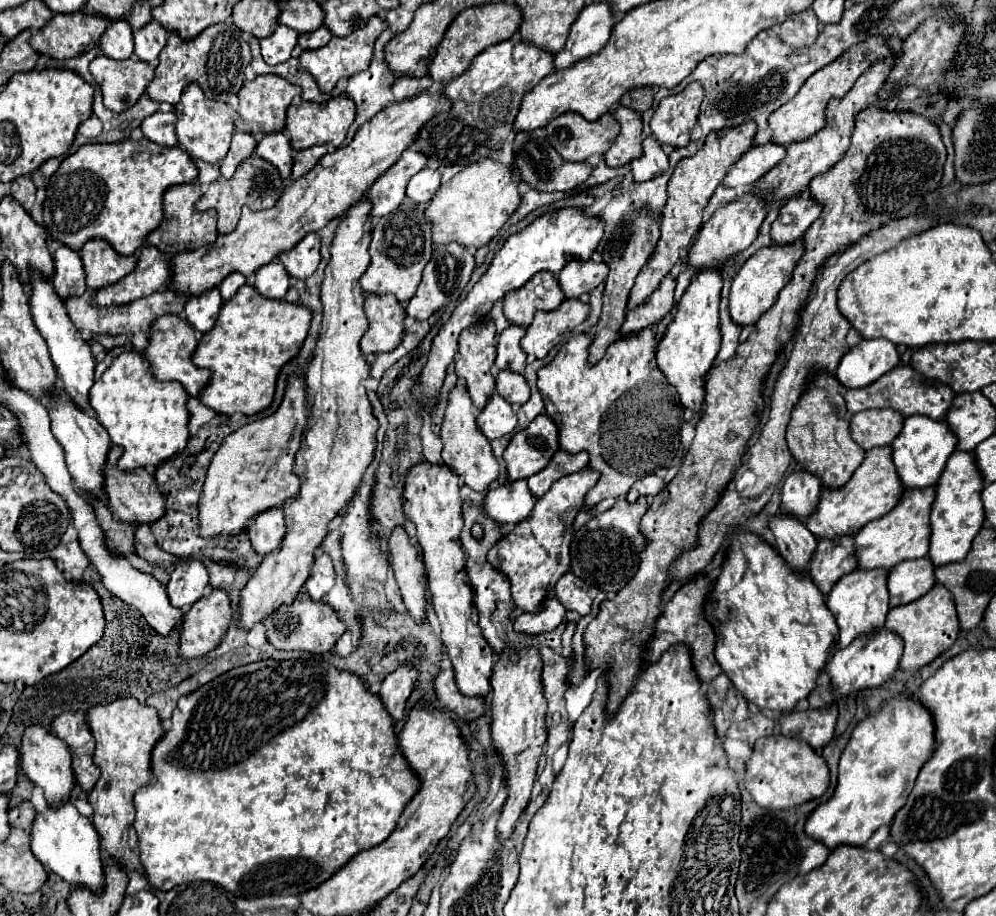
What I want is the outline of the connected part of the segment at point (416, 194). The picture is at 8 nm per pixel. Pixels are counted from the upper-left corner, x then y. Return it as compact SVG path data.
M428 167L428 169L418 171L408 181L406 197L410 197L414 203L428 203L438 187L440 187L440 171Z

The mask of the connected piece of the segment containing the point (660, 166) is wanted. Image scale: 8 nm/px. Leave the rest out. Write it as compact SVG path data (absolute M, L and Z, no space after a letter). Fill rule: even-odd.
M646 137L644 155L640 159L634 159L630 167L636 181L648 181L668 171L668 155L662 151L662 145L654 137Z

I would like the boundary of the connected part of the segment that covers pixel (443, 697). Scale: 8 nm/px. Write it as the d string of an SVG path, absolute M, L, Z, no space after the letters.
M440 669L438 675L434 677L434 691L436 697L440 701L440 705L452 713L456 713L462 719L476 719L484 713L486 701L480 697L470 699L470 707L468 707L468 697L462 695L456 689L454 683L454 671L452 669Z

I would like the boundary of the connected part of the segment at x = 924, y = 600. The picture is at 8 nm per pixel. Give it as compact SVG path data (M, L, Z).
M934 585L924 597L916 599L914 603L890 609L884 627L888 631L896 633L904 641L904 653L900 659L902 671L916 671L916 669L932 663L940 653L944 653L956 641L958 631L960 631L954 601L952 601L950 593L940 585Z

